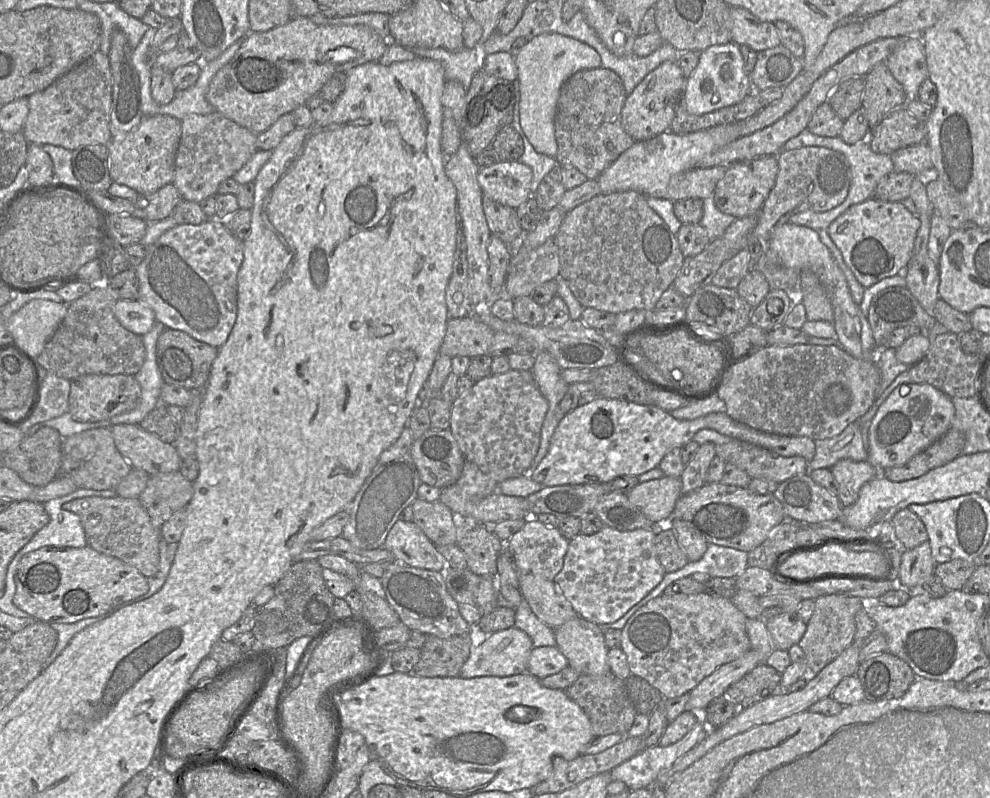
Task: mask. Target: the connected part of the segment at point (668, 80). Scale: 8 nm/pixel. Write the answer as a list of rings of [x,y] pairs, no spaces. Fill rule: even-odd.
[[[665,61],[648,73],[627,95],[622,108],[622,126],[635,140],[644,141],[670,130],[675,110],[685,89],[685,76],[677,61]]]

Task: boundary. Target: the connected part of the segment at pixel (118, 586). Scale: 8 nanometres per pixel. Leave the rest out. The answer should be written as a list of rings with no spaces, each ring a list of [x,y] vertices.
[[[89,545],[80,548],[45,546],[25,554],[15,574],[15,585],[13,604],[36,620],[48,623],[74,623],[103,616],[125,604],[143,599],[149,590],[148,578],[136,567],[98,552]]]

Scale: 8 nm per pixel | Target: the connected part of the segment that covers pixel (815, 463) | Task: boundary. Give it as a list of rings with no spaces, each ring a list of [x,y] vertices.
[[[853,422],[839,435],[815,440],[815,456],[808,462],[808,473],[815,469],[831,469],[842,459],[867,461],[867,449],[863,442],[860,426]]]

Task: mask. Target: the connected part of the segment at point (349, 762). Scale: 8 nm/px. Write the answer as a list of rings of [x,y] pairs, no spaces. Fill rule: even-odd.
[[[344,729],[338,750],[340,769],[350,770],[356,777],[359,777],[370,760],[370,751],[363,735]]]

